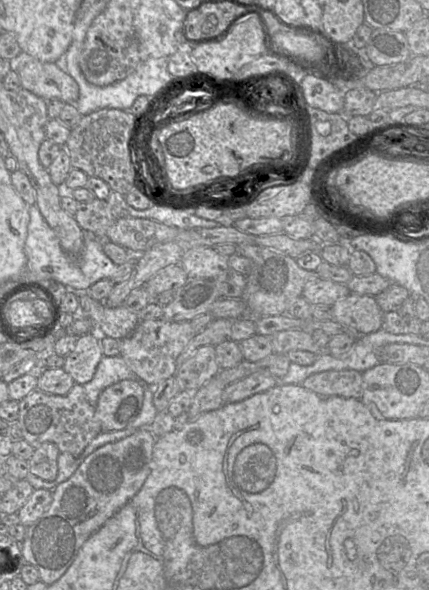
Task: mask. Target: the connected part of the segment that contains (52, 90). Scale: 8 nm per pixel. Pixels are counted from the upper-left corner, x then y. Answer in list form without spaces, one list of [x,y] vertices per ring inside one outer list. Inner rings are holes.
[[[33,59],[24,64],[17,73],[21,88],[44,100],[60,99],[69,104],[75,104],[78,100],[78,84],[56,63]]]

